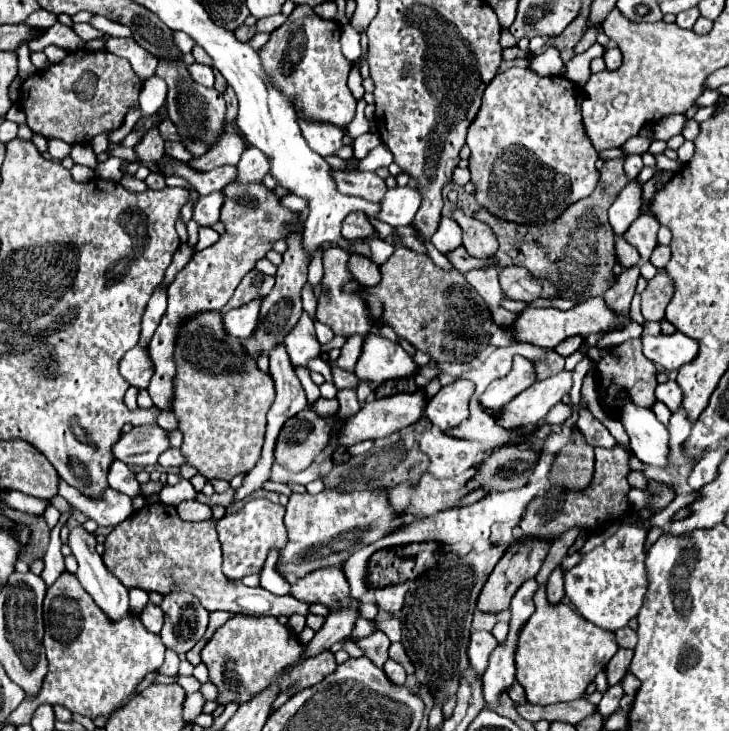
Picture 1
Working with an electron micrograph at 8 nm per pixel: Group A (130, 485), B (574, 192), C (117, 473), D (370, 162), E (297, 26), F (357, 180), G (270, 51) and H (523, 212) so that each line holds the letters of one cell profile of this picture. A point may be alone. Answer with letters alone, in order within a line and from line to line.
A C
B H
D
E G
F

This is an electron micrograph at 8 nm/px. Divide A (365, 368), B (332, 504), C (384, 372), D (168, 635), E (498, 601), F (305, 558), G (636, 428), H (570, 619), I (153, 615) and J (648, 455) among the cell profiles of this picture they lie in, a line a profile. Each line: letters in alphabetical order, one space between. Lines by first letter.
A C
B F
D
E
G J
H
I

